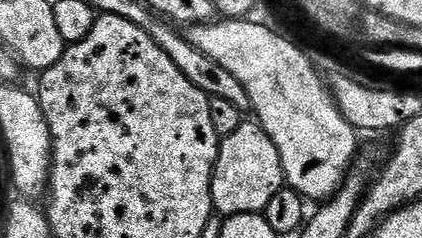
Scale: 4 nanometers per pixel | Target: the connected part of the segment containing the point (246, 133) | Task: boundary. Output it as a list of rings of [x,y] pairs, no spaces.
[[[243,121],[235,133],[224,136],[221,141],[221,148],[215,161],[213,180],[211,181],[211,197],[213,198],[213,210],[218,216],[228,217],[231,215],[256,215],[264,212],[267,201],[279,193],[279,189],[286,186],[283,165],[279,157],[279,149],[267,137],[267,133],[256,121]]]

